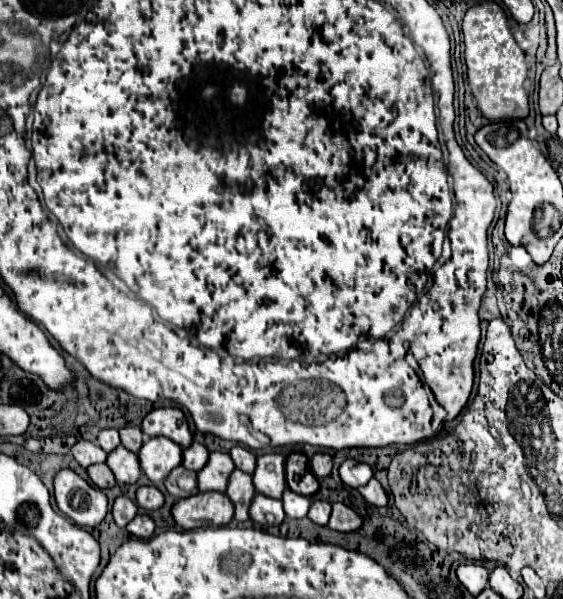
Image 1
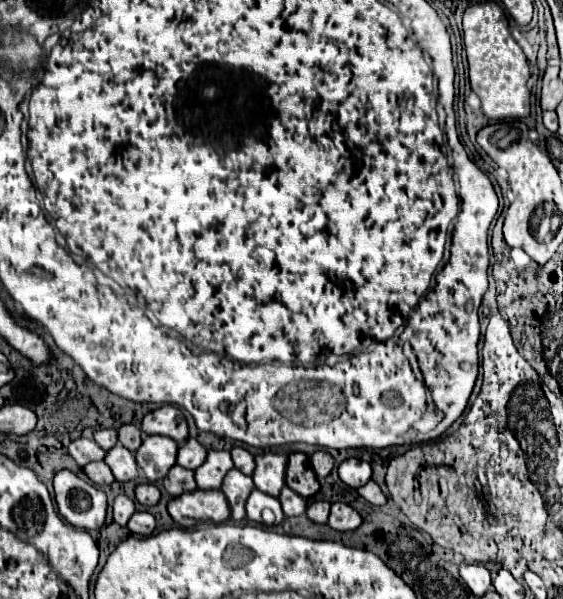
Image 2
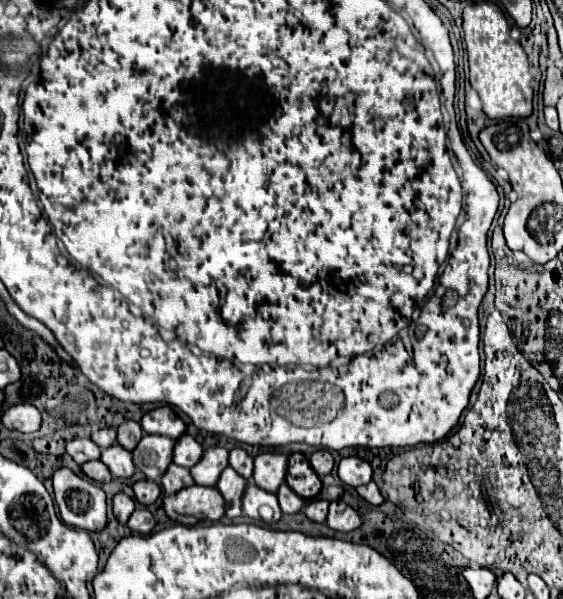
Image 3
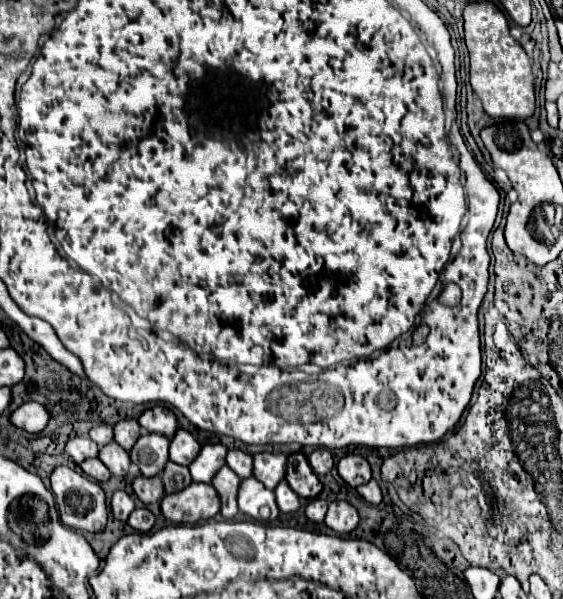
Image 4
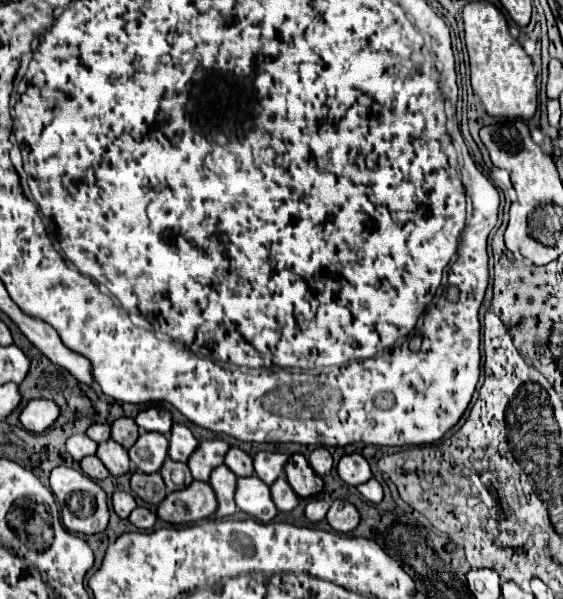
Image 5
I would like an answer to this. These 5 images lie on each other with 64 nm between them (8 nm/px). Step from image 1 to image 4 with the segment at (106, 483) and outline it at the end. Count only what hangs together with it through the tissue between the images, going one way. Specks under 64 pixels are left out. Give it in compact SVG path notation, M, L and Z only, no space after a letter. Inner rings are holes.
M88 458L88 460L84 460L84 462L80 464L80 468L82 468L90 478L94 478L94 480L98 480L98 482L106 482L106 480L110 478L110 470L108 470L98 458Z

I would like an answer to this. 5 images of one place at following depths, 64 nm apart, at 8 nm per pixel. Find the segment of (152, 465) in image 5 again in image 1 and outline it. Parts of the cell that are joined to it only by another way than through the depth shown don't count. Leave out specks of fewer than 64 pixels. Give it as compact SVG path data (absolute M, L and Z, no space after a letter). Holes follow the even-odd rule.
M146 438L140 452L140 468L150 478L150 482L164 480L172 468L182 462L182 448L170 438Z

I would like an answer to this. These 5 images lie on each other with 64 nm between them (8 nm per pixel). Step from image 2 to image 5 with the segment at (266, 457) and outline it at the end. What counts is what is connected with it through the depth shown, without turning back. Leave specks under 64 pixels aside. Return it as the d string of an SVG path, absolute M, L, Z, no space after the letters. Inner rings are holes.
M258 452L254 456L254 474L268 486L284 472L288 456L280 452Z

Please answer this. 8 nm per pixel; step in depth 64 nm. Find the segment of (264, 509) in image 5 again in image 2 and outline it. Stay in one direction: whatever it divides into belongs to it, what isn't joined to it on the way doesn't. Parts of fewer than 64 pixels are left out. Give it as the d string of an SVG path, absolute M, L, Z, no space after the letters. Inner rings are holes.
M256 488L250 492L248 500L246 500L246 516L254 522L262 522L260 518L260 512L264 508L270 508L274 514L276 514L276 522L280 524L284 514L282 514L282 508L280 508L280 502L274 498L274 496L266 496L264 492L258 492Z

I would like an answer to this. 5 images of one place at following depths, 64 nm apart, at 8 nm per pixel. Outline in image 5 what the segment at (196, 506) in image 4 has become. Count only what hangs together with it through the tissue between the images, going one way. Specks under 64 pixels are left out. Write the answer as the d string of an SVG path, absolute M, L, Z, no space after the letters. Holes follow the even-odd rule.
M194 480L190 486L168 494L160 506L158 516L168 524L194 524L210 518L216 512L216 496L208 482Z

